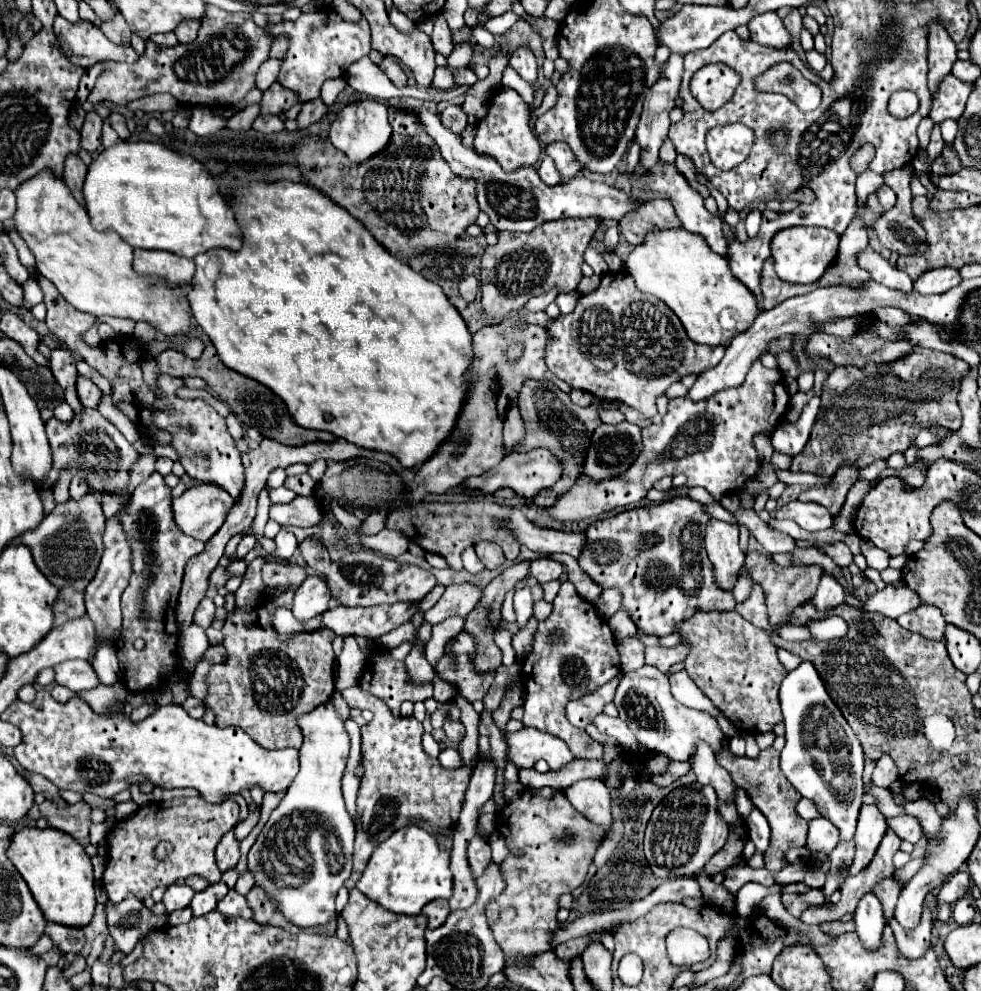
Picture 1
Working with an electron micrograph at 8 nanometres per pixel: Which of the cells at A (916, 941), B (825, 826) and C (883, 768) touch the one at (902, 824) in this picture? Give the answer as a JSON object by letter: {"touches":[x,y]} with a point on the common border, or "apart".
{"A":"apart","B":"apart","C":"apart"}

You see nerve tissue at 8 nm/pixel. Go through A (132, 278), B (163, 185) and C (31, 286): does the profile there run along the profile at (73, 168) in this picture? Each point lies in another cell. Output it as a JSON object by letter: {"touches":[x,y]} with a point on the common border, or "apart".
{"A":{"touches":[72,194]},"B":{"touches":[82,188]},"C":"apart"}

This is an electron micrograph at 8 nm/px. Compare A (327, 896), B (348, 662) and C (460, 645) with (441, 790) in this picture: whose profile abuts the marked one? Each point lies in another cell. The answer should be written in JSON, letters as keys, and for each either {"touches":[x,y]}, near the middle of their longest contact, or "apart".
{"A":{"touches":[352,855]},"B":{"touches":[349,687]},"C":{"touches":[466,698]}}

